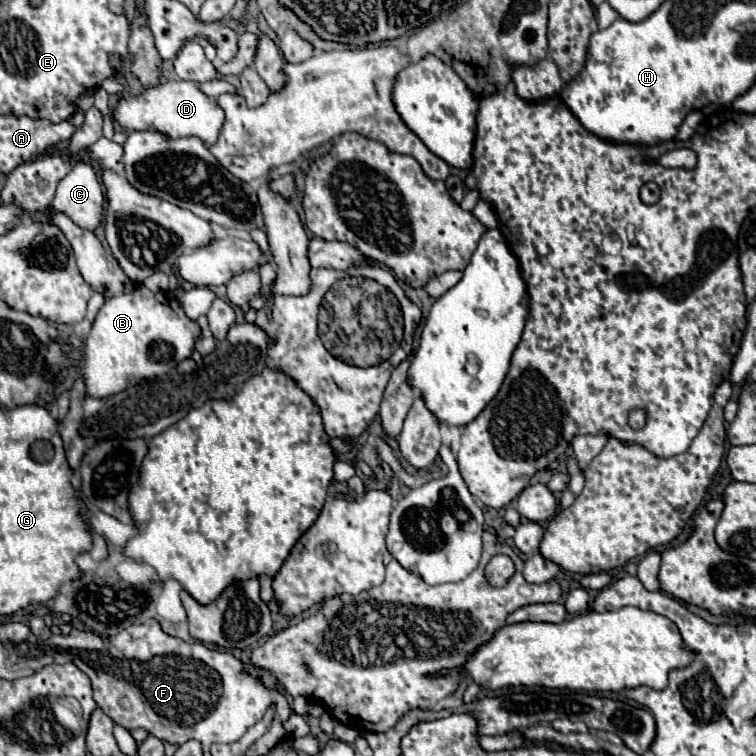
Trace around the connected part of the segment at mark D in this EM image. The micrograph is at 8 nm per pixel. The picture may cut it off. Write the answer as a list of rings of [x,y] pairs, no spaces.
[[[166,80],[156,86],[144,88],[136,96],[130,96],[130,98],[120,96],[110,116],[128,132],[156,128],[158,132],[164,132],[166,136],[172,136],[172,138],[198,136],[208,144],[216,140],[224,122],[224,112],[218,108],[218,104],[212,98],[204,96],[194,82],[186,82],[186,80]]]

